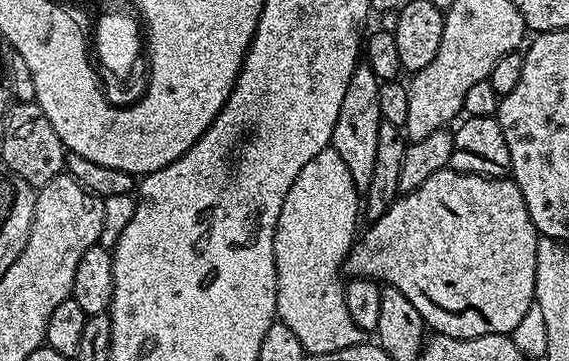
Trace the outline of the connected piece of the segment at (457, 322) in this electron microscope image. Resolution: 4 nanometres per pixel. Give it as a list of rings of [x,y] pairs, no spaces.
[[[451,169],[439,171],[434,177],[426,177],[418,189],[401,194],[371,226],[353,242],[342,264],[343,274],[383,280],[398,289],[433,332],[455,339],[512,335],[528,310],[533,310],[538,232],[534,221],[530,221],[522,189],[511,177],[491,179]]]

